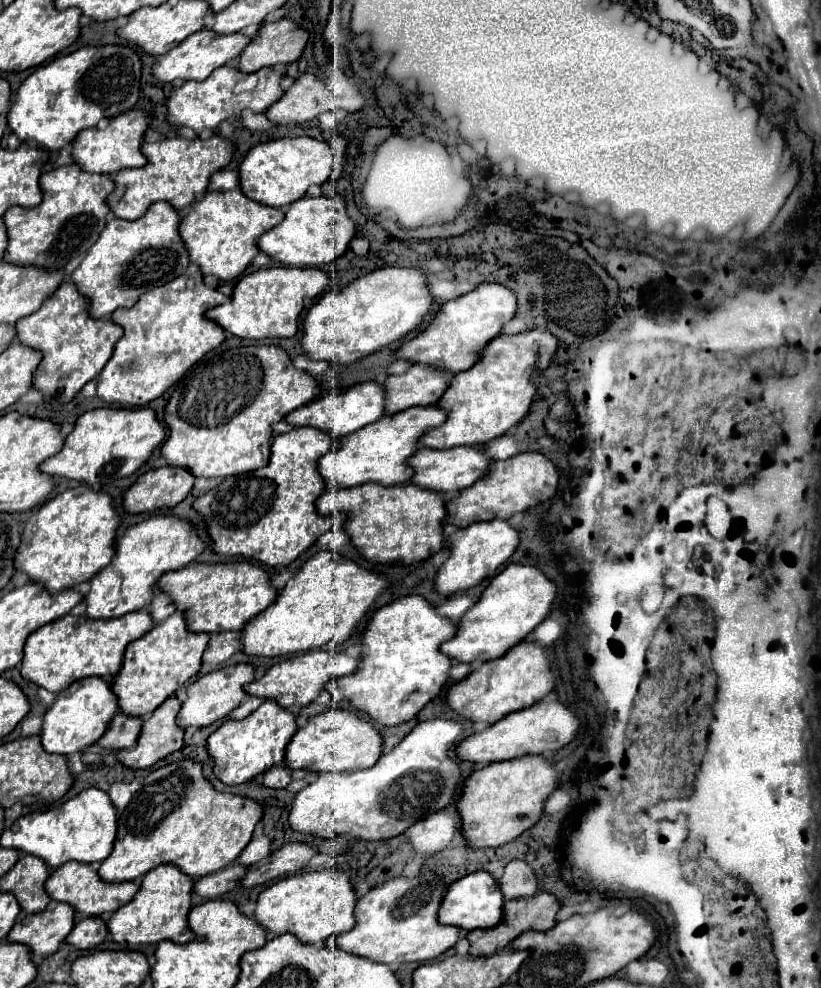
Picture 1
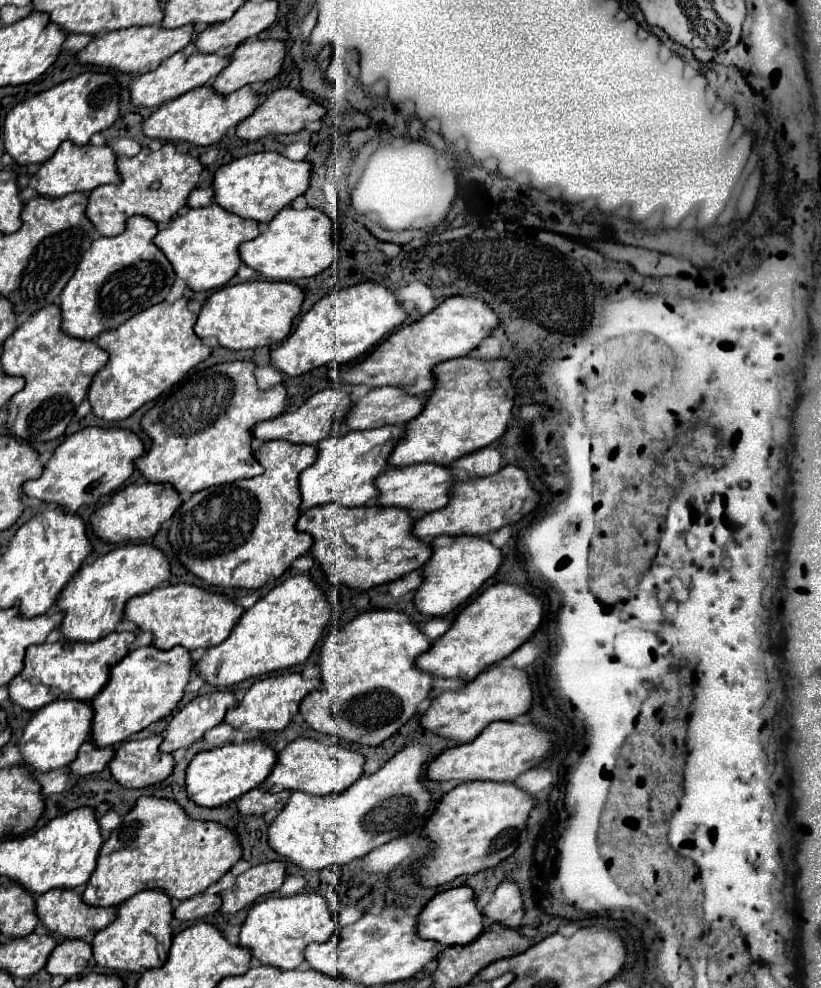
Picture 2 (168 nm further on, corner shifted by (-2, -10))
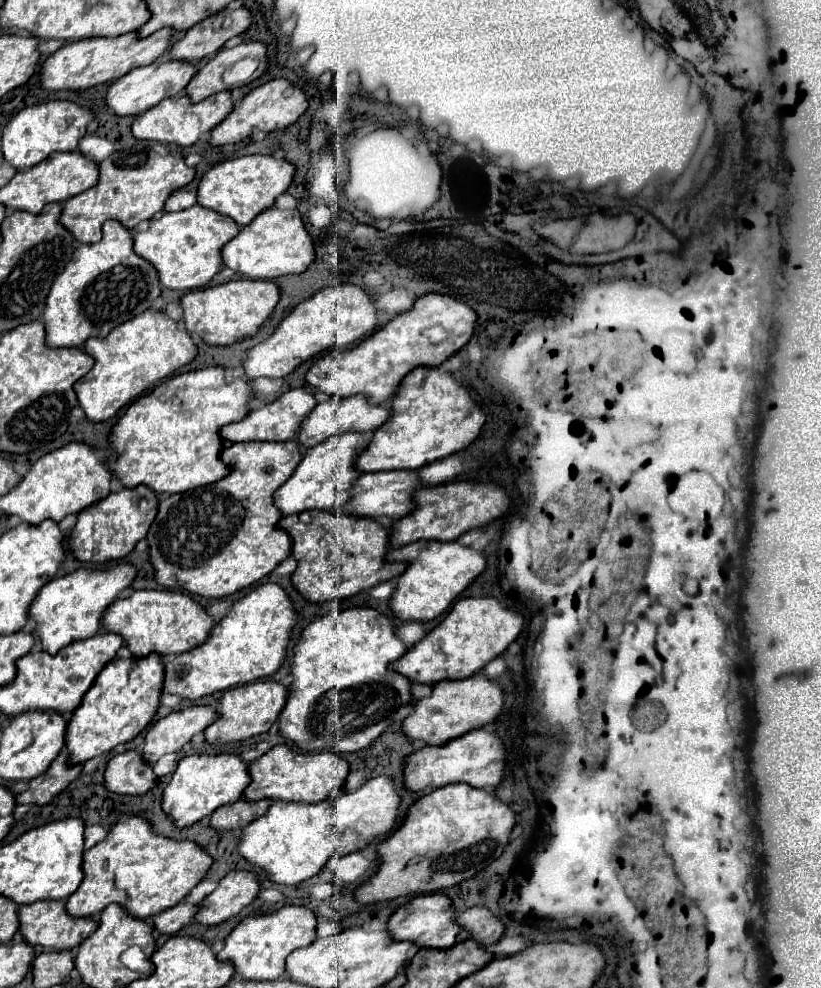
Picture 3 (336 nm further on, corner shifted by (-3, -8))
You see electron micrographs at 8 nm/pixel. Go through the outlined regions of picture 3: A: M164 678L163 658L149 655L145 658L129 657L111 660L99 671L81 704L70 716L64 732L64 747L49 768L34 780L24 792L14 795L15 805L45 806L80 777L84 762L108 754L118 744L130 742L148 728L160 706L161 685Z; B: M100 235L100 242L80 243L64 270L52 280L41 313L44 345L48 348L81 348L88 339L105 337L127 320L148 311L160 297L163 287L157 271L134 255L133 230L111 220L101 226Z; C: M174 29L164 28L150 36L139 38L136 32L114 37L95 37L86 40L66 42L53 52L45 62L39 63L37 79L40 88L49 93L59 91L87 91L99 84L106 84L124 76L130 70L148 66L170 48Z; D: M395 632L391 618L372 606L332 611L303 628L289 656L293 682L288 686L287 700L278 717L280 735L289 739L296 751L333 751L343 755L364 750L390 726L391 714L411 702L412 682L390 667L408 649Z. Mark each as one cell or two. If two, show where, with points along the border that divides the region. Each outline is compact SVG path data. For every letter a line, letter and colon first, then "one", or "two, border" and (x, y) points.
A: two, border (64, 746), (67, 752), (66, 761), (70, 764), (80, 763), (82, 765)
B: one
C: one
D: one

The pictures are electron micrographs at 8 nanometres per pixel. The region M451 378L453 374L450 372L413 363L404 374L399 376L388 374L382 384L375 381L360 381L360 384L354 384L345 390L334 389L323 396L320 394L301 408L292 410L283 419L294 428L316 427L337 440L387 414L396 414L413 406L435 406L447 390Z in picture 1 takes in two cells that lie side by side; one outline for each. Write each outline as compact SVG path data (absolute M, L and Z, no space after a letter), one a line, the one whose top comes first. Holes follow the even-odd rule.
M413 363L404 374L385 377L384 412L396 414L413 406L435 406L444 395L453 374Z
M360 381L360 384L354 384L345 390L334 389L326 392L323 396L320 394L319 397L304 404L301 408L292 410L283 419L288 424L292 424L294 428L316 427L337 440L339 437L352 434L356 430L360 430L360 428L385 416L384 396L384 388L381 383Z

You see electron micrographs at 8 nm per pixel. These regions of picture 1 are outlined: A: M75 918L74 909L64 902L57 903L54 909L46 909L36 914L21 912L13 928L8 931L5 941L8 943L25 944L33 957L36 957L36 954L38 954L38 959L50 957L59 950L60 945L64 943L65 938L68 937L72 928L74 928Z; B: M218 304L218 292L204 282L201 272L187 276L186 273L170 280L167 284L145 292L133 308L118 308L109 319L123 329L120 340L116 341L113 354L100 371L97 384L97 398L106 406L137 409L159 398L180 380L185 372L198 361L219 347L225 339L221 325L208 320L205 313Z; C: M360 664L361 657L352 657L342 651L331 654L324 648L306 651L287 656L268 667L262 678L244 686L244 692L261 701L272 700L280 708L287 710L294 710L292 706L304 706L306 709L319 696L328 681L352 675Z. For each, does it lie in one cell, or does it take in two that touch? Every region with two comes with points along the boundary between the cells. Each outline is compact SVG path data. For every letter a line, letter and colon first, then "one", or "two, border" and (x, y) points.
A: one
B: one
C: one

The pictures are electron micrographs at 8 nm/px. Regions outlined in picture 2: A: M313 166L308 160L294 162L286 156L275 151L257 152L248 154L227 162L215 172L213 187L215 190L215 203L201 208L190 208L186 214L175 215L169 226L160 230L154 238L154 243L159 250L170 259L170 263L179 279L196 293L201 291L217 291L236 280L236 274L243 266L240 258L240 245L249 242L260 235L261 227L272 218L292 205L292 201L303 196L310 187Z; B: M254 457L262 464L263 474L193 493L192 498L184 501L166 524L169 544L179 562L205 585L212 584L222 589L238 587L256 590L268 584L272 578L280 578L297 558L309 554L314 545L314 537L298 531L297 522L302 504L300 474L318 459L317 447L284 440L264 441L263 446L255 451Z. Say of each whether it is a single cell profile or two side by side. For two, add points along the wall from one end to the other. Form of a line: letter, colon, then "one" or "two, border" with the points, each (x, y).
A: two, border (215, 203), (238, 216), (254, 219), (261, 226)
B: one

